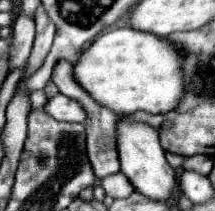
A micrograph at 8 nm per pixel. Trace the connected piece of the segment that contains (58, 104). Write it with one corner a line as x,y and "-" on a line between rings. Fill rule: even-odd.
63,94
49,98
45,104
45,112
61,122
83,122
85,120
85,110
75,100
69,100

